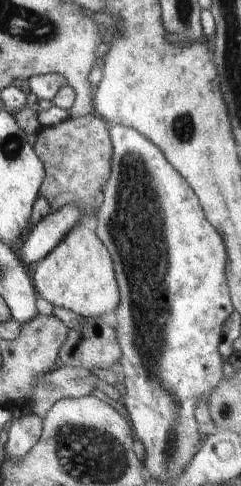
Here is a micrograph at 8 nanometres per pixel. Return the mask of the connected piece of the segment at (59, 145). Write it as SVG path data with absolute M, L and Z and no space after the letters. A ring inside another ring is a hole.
M96 113L83 117L67 118L50 127L40 127L33 148L43 163L45 178L39 194L46 198L54 211L65 205L79 205L85 216L95 216L95 194L102 190L110 175L112 161L112 142L109 124ZM69 136L69 170L67 170L67 152L65 138Z

